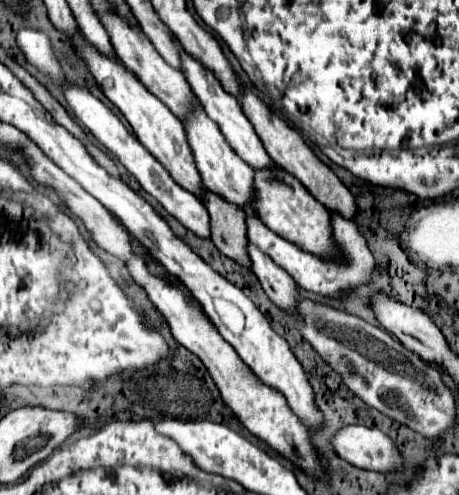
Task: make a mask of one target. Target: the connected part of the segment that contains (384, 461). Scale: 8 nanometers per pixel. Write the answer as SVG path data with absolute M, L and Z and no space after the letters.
M346 426L334 434L338 456L354 466L376 472L402 472L404 462L390 436L366 426Z

